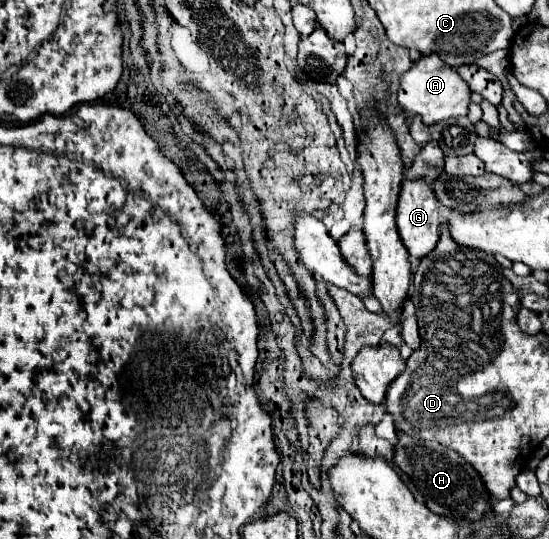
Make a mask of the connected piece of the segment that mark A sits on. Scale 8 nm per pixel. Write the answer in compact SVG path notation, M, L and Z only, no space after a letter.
M432 53L432 55L424 55L418 63L414 63L412 69L400 79L398 103L402 109L418 113L426 125L434 125L438 121L468 113L470 87L456 73L456 69L444 65L444 61L436 53Z

